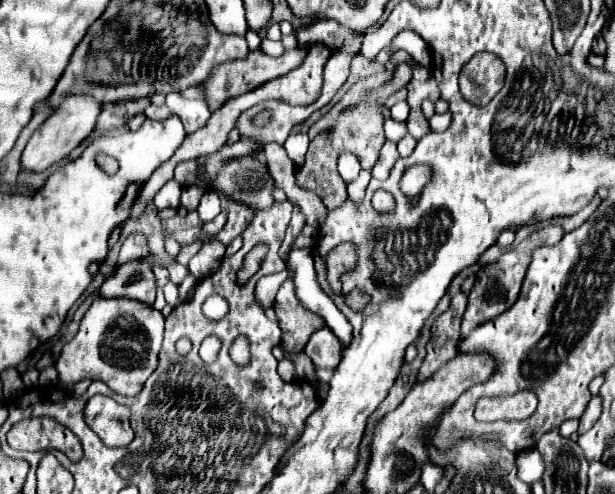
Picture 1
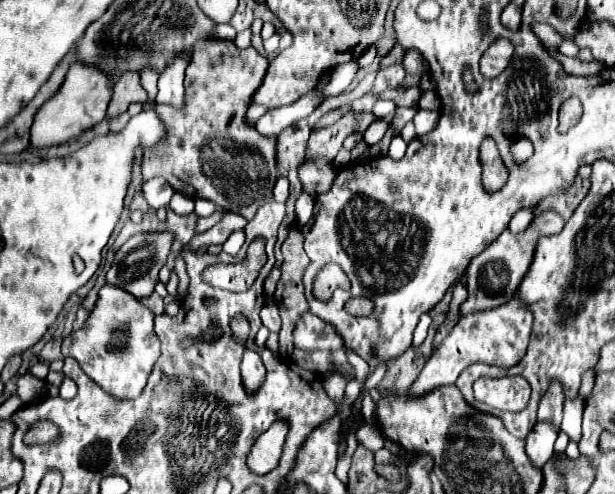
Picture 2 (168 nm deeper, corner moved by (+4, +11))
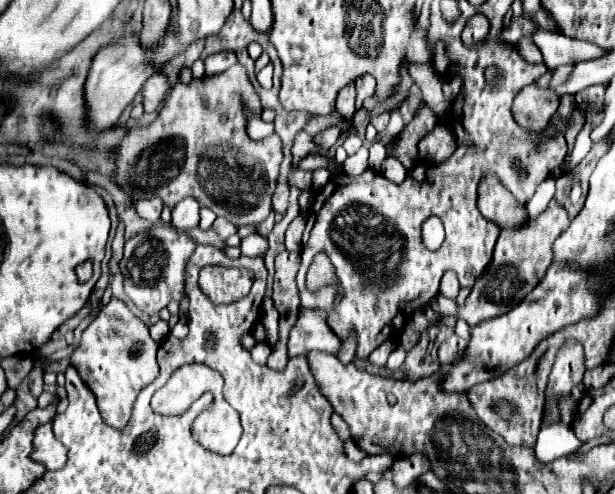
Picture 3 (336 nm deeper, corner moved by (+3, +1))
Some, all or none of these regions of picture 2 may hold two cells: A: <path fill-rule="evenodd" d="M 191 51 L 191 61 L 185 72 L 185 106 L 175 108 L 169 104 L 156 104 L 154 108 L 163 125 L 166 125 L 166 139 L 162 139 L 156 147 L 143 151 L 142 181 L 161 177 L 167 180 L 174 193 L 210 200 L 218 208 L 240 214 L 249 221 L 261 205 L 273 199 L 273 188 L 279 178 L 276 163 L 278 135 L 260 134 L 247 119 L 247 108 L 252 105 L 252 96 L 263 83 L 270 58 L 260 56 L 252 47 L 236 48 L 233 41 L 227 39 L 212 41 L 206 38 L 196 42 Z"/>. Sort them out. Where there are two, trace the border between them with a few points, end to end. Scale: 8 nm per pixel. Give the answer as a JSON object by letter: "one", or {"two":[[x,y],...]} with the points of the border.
{"A":"one"}

